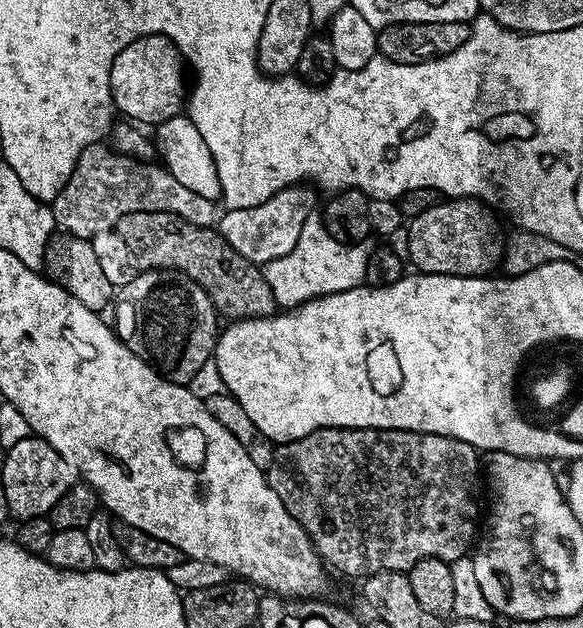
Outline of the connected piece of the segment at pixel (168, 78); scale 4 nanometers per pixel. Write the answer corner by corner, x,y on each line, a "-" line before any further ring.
164,35
145,36
133,44
133,51
135,56
126,53
115,59
110,70
109,98
111,100
114,98
114,107
122,117
135,124
157,125
168,121
184,107
184,87
182,91
184,60
174,48
174,44

